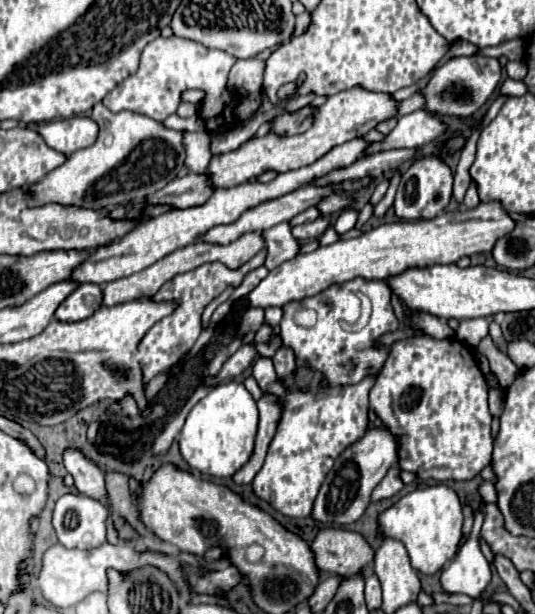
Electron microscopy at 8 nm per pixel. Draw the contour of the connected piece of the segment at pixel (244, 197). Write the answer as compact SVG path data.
M362 139L346 141L344 145L336 145L334 149L330 149L322 159L316 161L316 164L278 174L274 181L270 181L266 185L256 181L256 183L244 183L244 185L238 185L238 187L232 187L232 189L218 189L218 191L214 191L214 197L210 197L210 201L206 201L206 205L196 205L194 209L174 209L174 211L168 211L168 213L164 213L160 217L154 217L154 219L138 225L130 233L126 233L122 239L116 239L112 243L106 243L106 245L94 249L94 253L86 261L82 261L82 265L78 265L78 269L74 269L74 273L70 273L68 281L104 285L104 283L128 277L132 273L138 273L138 271L150 267L152 263L156 263L158 259L166 257L168 253L198 241L198 237L204 235L210 227L222 225L222 223L232 223L246 209L250 209L250 207L254 207L254 205L258 205L262 201L286 195L286 193L306 185L308 181L329 173L336 167L346 167L346 165L354 163L356 159L364 157L364 147L366 145L368 143L362 141Z

